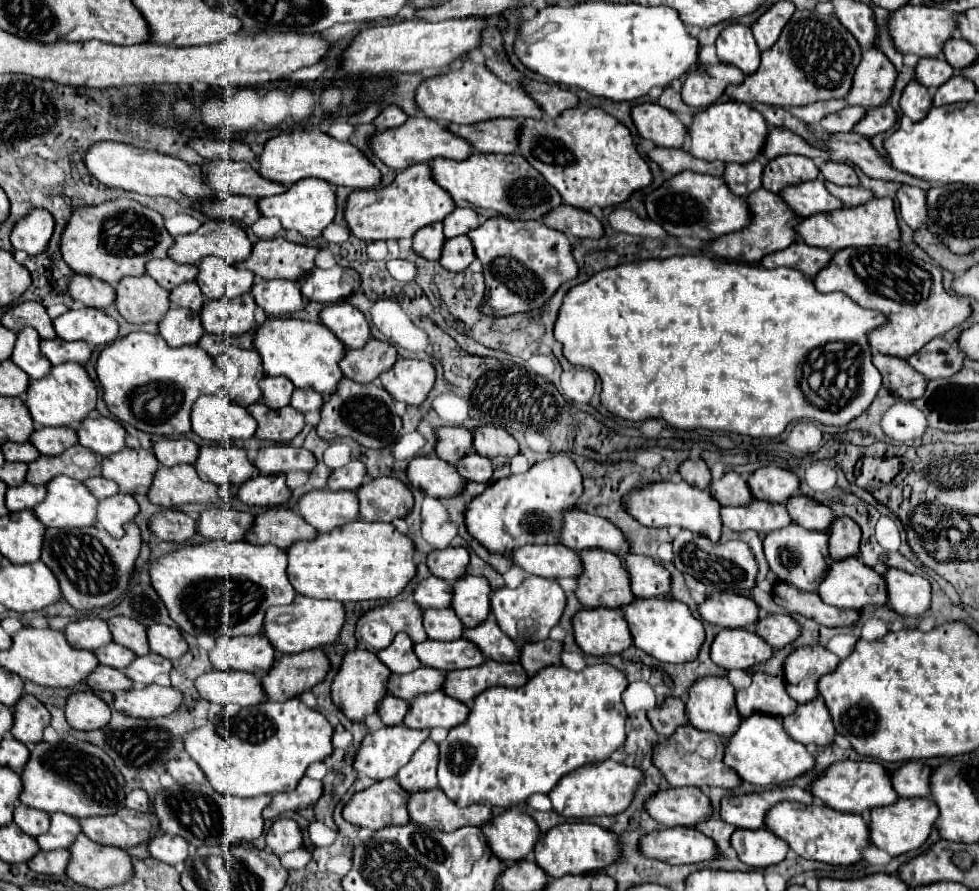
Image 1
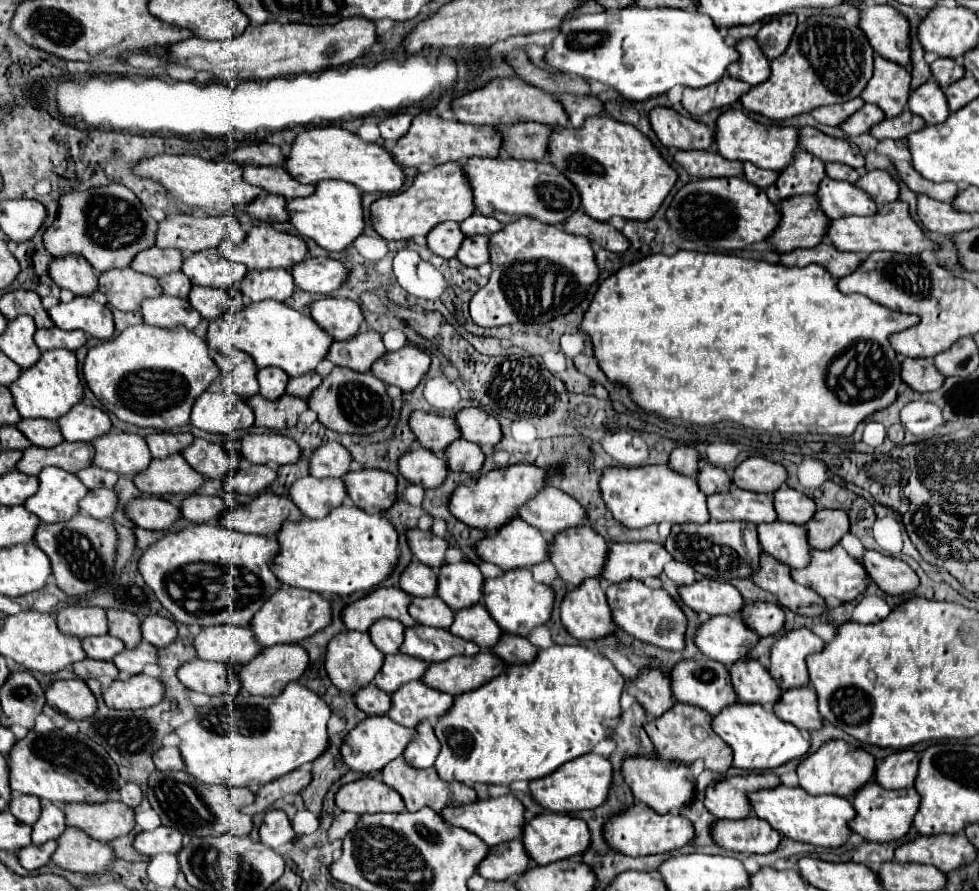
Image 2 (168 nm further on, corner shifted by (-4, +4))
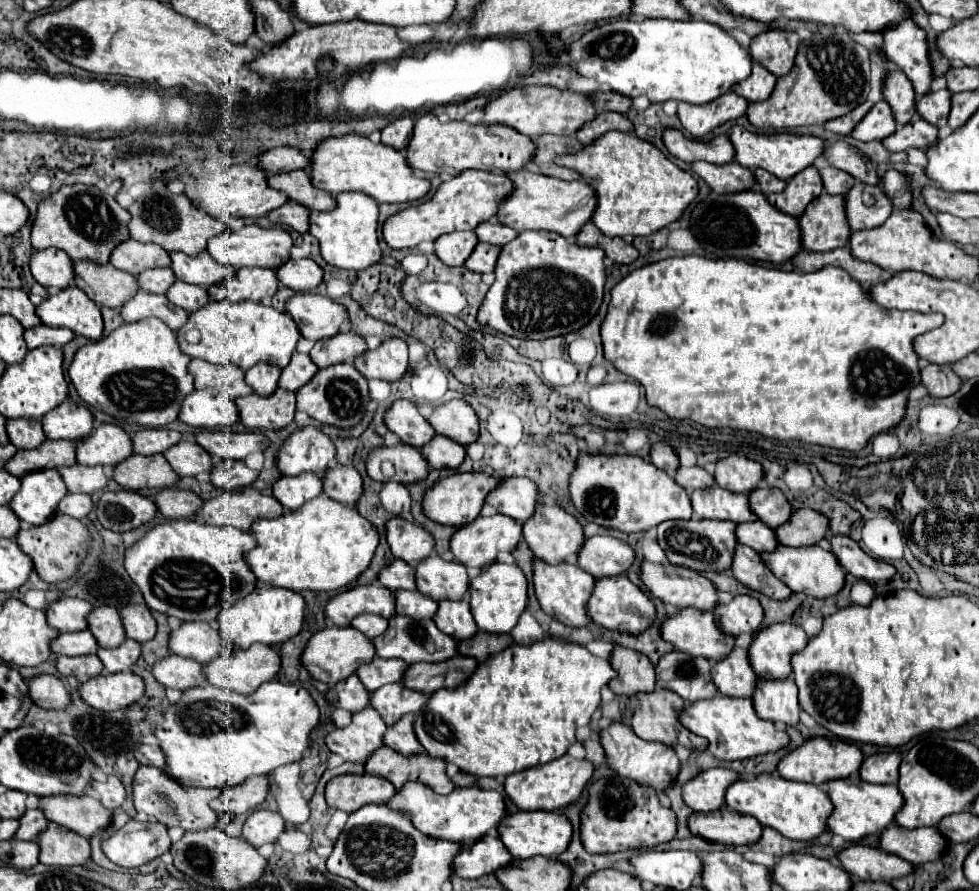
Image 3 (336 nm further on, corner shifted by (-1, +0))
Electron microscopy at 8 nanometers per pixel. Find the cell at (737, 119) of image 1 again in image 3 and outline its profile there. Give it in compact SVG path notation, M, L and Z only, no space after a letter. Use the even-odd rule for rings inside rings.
M732 127L730 141L736 149L736 161L748 169L768 169L776 177L788 181L792 175L800 173L802 169L814 165L818 157L822 157L822 149L826 145L824 139L812 135L792 135L792 133L774 133L774 135L756 135L746 131L744 127Z

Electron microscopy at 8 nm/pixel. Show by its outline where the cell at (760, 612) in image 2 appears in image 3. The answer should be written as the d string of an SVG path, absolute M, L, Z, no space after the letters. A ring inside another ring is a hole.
M736 595L728 603L718 603L714 607L716 625L720 625L720 631L726 631L726 635L740 635L740 633L756 633L760 629L764 611L758 603L758 599L750 595Z

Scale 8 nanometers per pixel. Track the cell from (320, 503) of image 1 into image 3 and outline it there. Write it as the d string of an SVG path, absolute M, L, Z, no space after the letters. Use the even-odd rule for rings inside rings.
M304 473L294 477L280 477L272 485L272 495L282 503L286 509L298 509L306 501L322 495L322 483L318 475Z

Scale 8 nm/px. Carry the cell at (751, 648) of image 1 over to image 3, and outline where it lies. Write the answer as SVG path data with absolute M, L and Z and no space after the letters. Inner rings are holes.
M684 607L676 615L668 615L660 625L660 635L678 651L710 661L724 659L734 645L734 637L728 637L714 625L712 611L694 607Z

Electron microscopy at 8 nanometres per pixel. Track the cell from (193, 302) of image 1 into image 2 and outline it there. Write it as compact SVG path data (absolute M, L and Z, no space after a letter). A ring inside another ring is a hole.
M181 271L165 275L163 279L159 279L159 283L161 283L165 295L173 295L173 297L181 297L181 299L187 299L187 295L193 287L193 283Z

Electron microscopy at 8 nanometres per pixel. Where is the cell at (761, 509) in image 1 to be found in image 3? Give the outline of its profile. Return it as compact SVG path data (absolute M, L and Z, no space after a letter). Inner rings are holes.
M718 485L704 491L690 493L696 519L722 519L732 523L756 521L756 515L748 507L748 497L742 493L730 493Z

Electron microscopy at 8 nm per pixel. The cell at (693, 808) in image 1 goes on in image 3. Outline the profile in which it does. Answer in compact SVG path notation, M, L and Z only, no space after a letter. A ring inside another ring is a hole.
M614 721L600 731L600 745L604 747L608 765L620 777L628 777L628 779L634 779L640 785L654 787L658 793L662 793L664 787L672 783L672 775L676 775L678 769L680 769L680 761L678 761L672 747L662 745L658 741L640 739L626 723L620 723L620 721Z

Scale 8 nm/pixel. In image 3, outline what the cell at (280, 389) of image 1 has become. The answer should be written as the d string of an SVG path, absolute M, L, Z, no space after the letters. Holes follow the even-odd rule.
M258 363L246 371L246 383L258 395L272 395L278 387L280 367L272 367L270 363Z

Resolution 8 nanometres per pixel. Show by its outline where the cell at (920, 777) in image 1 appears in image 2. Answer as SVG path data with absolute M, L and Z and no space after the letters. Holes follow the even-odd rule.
M913 749L897 751L879 763L875 771L875 781L885 789L907 789L915 785L917 769L919 755Z

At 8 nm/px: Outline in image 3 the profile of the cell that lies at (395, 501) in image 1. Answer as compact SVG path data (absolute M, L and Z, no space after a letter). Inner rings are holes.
M330 463L330 469L322 475L324 493L340 503L356 503L362 493L362 477L354 467Z

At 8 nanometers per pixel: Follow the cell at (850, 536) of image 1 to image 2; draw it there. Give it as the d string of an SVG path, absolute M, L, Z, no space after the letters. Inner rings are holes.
M817 511L807 523L809 543L813 549L831 549L845 533L849 533L849 527L851 523L845 511Z

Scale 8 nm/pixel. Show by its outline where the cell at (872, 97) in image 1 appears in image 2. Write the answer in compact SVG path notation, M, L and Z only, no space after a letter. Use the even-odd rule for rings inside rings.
M875 55L875 71L863 89L861 99L879 105L887 117L895 117L903 111L903 105L909 99L909 83L911 75L903 65Z

